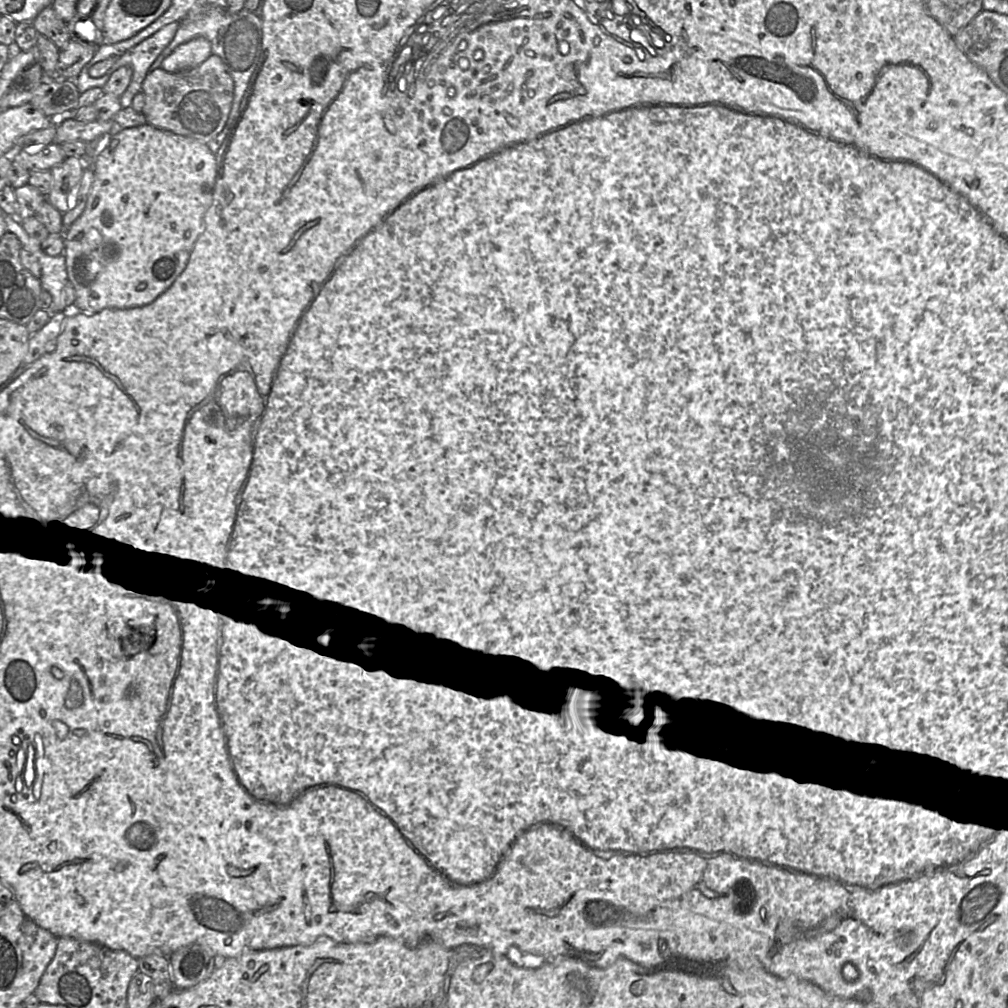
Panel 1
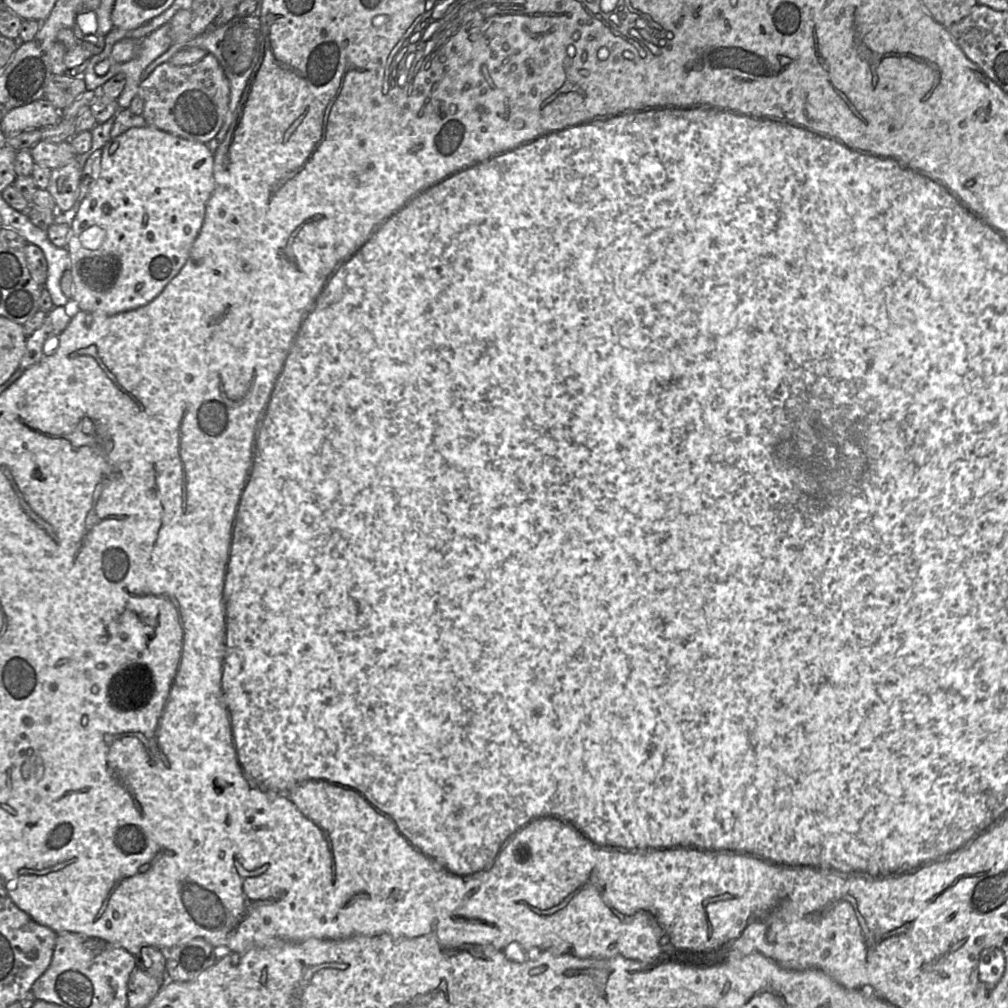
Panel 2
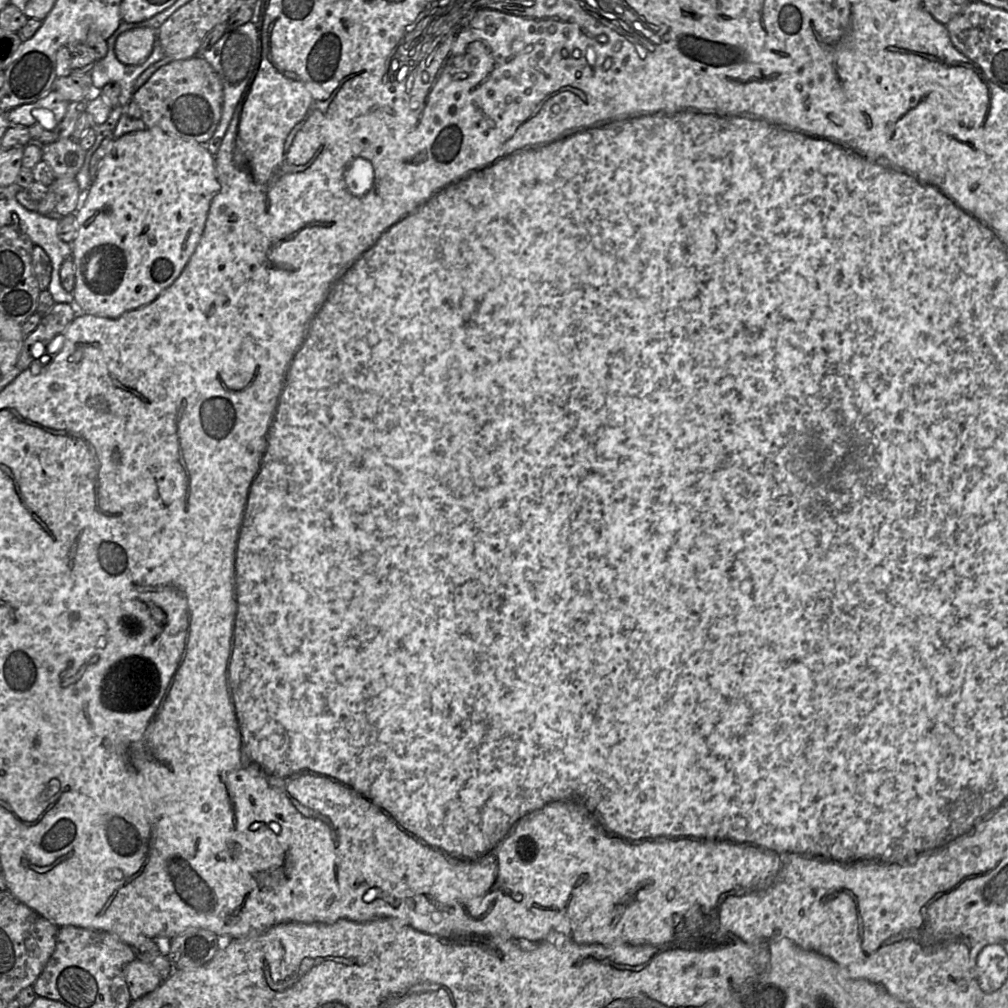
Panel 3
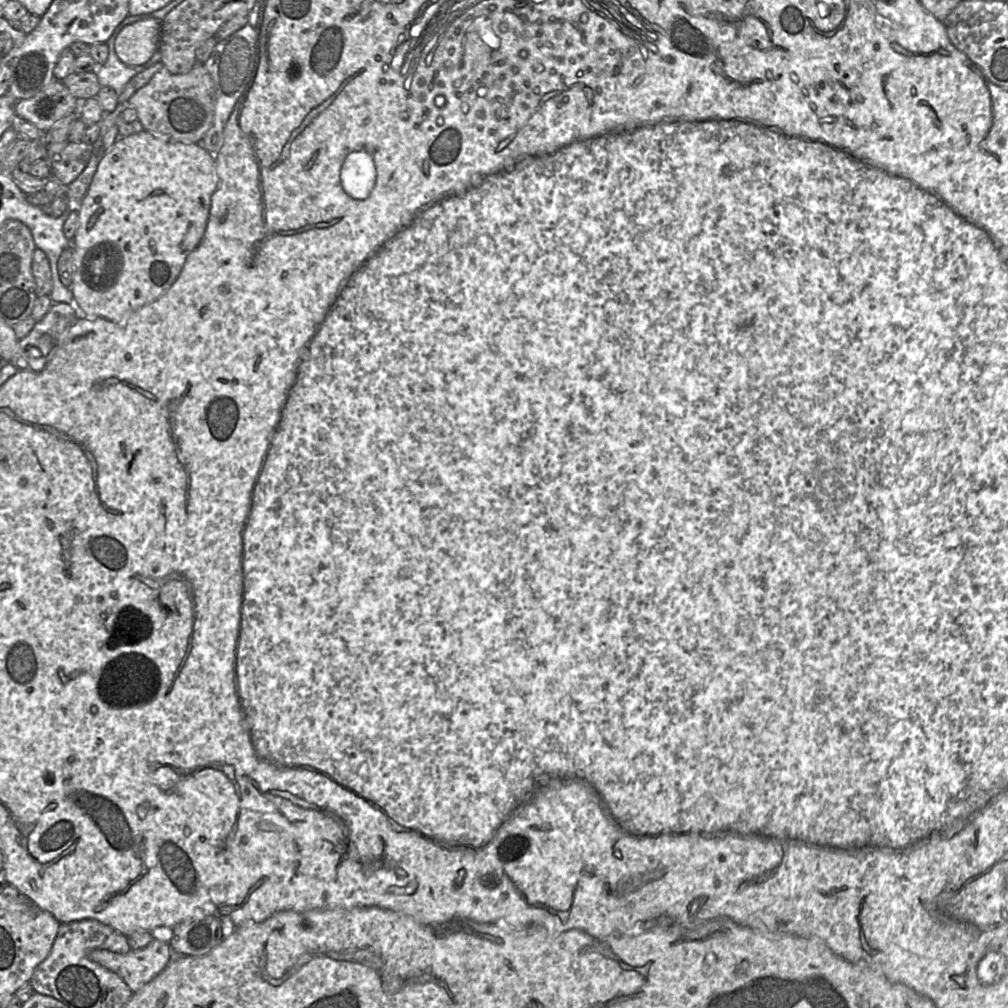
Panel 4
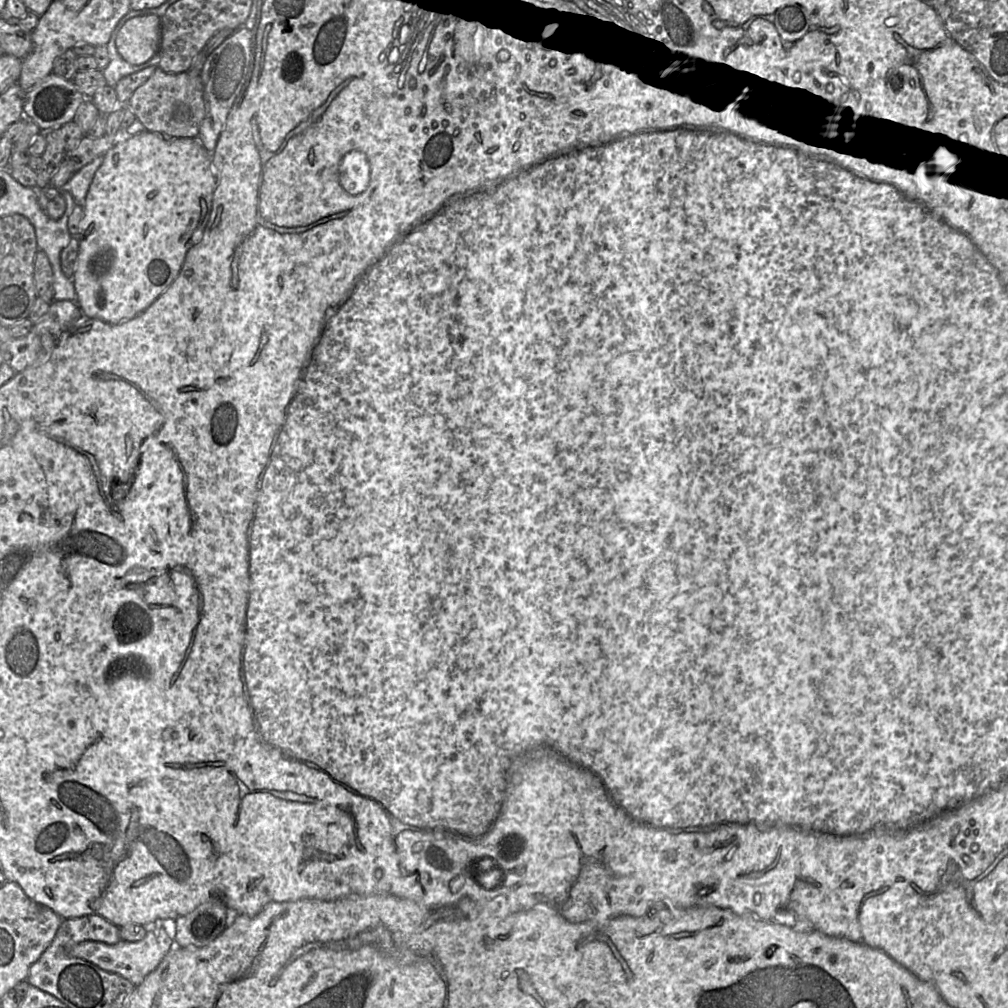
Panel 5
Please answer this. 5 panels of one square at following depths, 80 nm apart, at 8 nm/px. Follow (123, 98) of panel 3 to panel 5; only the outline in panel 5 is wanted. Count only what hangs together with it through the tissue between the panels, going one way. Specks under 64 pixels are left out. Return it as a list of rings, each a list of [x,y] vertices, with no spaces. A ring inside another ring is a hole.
[[[120,28],[117,31],[112,32],[110,40],[106,45],[110,61],[107,67],[102,71],[102,73],[107,85],[110,87],[115,87],[116,84],[127,75],[139,72],[151,66],[157,66],[157,68],[159,68],[158,64],[160,62],[159,52],[154,55],[149,61],[141,65],[132,65],[126,62],[118,53],[116,47],[116,37],[119,31]]]

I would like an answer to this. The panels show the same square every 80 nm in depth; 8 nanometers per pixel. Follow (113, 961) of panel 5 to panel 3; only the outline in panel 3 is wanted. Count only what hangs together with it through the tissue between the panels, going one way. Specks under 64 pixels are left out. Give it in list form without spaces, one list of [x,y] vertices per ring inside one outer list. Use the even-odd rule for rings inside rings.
[[[158,954],[152,961],[134,959],[124,968],[124,976],[132,1000],[137,1000],[154,991],[172,973],[167,956]]]

